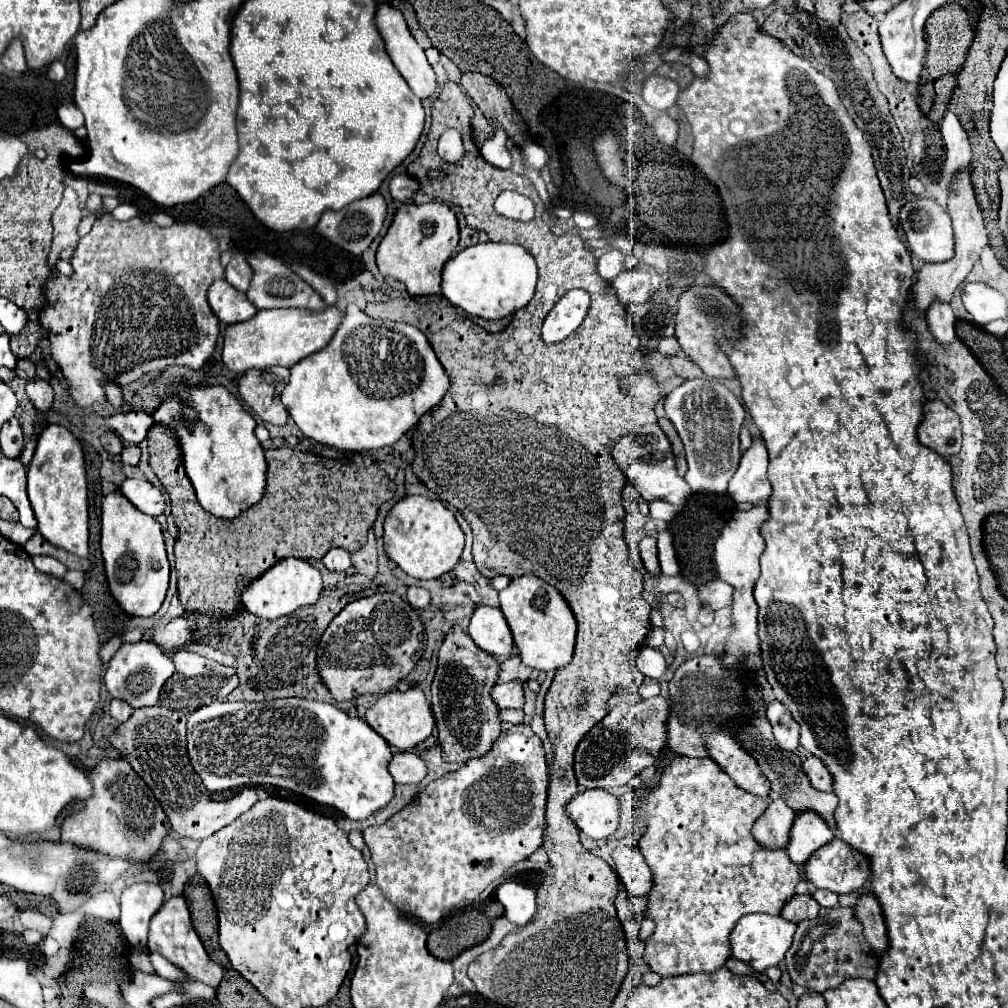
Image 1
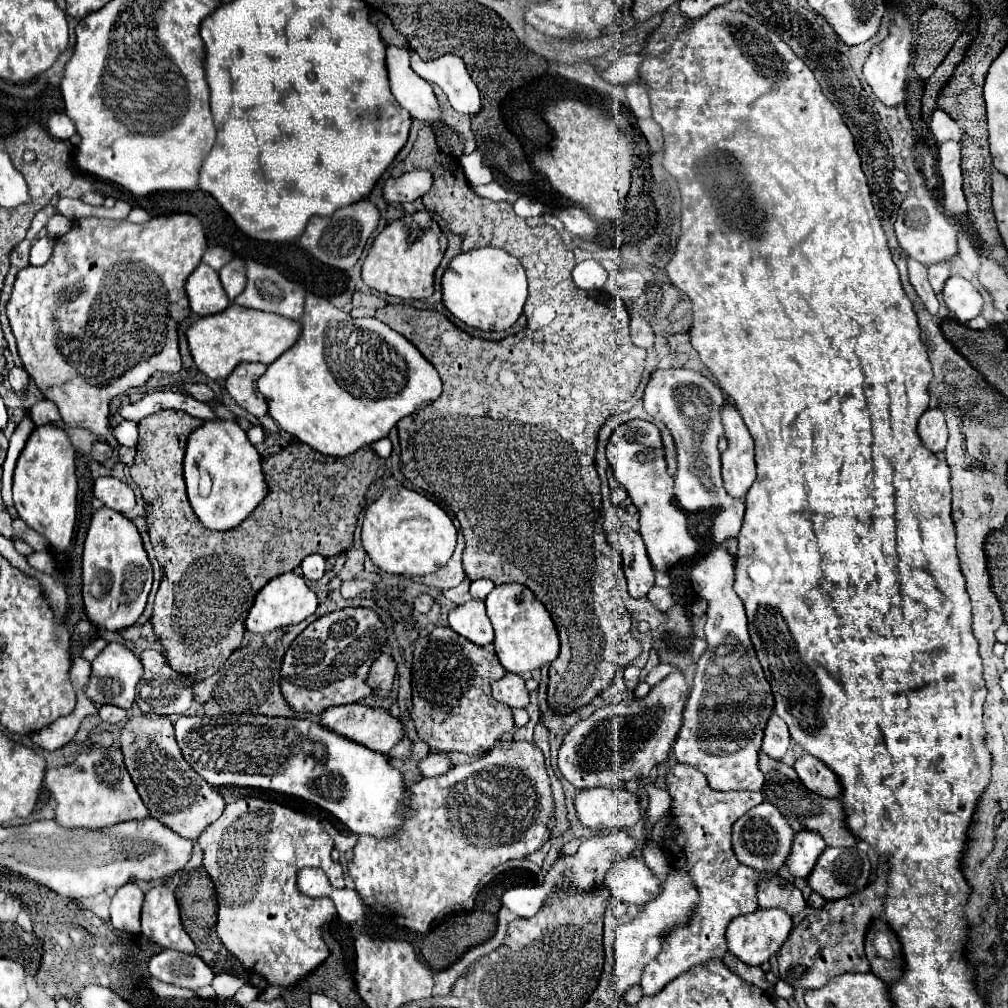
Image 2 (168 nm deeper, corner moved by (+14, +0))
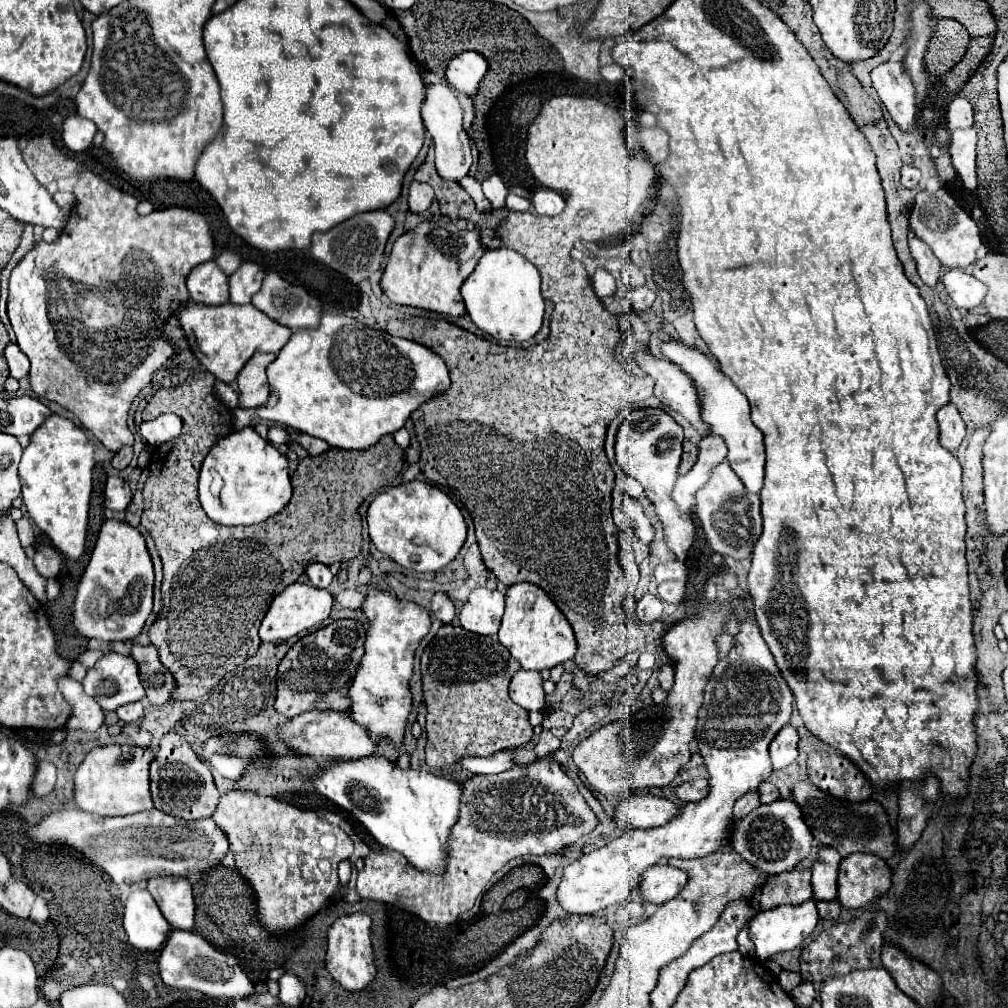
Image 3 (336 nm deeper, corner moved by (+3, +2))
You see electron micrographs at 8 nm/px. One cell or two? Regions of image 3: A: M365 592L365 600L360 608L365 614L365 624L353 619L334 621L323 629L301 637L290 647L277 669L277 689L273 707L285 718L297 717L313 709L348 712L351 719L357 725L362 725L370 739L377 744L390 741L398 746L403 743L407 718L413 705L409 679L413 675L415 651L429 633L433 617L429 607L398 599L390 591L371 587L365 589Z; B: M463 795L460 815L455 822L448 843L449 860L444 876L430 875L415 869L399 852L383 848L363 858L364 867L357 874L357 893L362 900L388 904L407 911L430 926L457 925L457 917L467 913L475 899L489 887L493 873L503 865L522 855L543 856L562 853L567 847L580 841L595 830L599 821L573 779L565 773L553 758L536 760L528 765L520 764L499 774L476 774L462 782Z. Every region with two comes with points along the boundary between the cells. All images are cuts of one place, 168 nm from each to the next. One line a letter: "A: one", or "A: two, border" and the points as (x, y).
A: two, border (365, 624), (362, 658), (358, 662), (346, 693), (350, 701), (348, 711)
B: one

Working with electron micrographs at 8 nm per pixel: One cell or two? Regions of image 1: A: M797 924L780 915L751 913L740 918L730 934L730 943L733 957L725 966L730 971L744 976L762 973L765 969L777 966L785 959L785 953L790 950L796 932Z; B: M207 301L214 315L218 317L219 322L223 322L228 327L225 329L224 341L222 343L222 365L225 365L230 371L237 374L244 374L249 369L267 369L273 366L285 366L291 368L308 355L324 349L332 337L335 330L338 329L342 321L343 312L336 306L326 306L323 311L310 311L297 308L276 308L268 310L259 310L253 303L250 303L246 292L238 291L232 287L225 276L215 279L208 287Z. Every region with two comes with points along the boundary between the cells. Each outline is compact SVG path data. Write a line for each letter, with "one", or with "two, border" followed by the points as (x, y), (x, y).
A: two, border (733, 957), (743, 960), (756, 971)
B: two, border (258, 309), (247, 320), (233, 322), (228, 325)

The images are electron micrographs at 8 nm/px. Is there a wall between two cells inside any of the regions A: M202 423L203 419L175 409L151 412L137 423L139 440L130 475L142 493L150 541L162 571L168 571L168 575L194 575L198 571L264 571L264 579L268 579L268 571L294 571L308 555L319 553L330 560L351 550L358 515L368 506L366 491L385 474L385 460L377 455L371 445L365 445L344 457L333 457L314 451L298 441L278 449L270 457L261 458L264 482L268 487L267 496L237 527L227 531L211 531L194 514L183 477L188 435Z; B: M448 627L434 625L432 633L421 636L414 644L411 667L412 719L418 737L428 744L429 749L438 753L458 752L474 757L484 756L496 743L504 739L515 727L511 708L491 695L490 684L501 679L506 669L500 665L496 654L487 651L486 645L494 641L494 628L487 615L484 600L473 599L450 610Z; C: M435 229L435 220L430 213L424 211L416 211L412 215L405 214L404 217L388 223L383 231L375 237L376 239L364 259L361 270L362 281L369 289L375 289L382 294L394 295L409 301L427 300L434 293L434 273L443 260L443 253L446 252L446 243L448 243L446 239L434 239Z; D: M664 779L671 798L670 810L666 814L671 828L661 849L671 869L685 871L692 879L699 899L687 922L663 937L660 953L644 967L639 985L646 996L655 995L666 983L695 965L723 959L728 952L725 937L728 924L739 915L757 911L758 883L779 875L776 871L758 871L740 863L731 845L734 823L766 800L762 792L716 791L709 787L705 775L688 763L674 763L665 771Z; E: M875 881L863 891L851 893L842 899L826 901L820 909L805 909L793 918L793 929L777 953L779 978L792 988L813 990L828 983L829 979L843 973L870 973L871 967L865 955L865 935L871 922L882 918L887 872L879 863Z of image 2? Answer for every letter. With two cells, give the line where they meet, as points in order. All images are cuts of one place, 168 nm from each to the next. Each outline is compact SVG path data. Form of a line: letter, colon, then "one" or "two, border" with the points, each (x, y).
A: one
B: two, border (448, 626), (457, 634), (485, 648)
C: one
D: one
E: one

